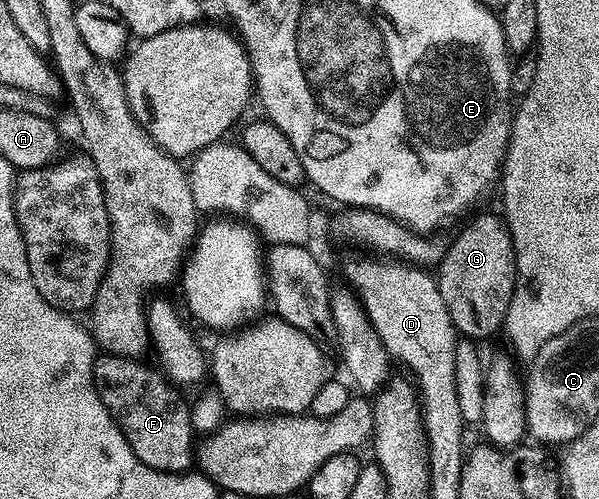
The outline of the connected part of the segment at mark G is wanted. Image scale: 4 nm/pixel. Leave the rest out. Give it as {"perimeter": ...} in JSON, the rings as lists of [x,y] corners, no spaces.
{"perimeter":[[[498,212],[483,213],[475,217],[455,237],[451,246],[446,246],[441,260],[438,262],[437,280],[441,299],[445,299],[445,307],[453,319],[456,330],[464,338],[480,339],[491,337],[495,332],[504,328],[509,303],[515,294],[515,252],[513,239],[507,229],[506,220]]]}

